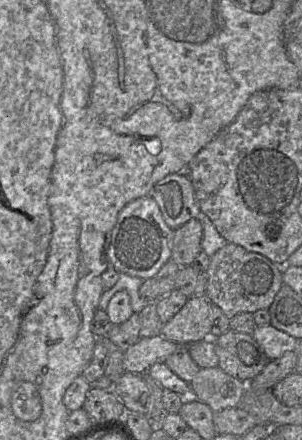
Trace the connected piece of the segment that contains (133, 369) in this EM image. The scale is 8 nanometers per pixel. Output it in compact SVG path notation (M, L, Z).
M161 335L140 338L123 353L124 372L147 374L148 369L156 363L164 363L176 349L178 344Z

